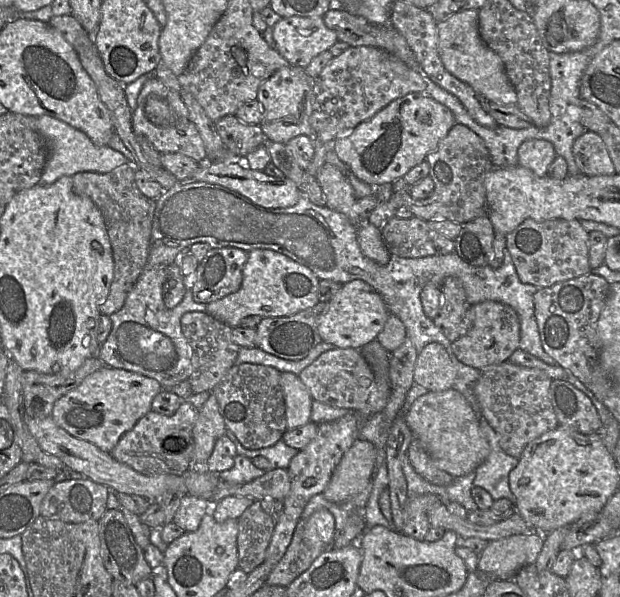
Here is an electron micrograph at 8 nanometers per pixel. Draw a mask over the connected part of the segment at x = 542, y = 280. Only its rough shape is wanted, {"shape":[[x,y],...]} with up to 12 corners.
{"shape":[[526,219],[506,235],[522,283],[591,272],[579,220]]}

